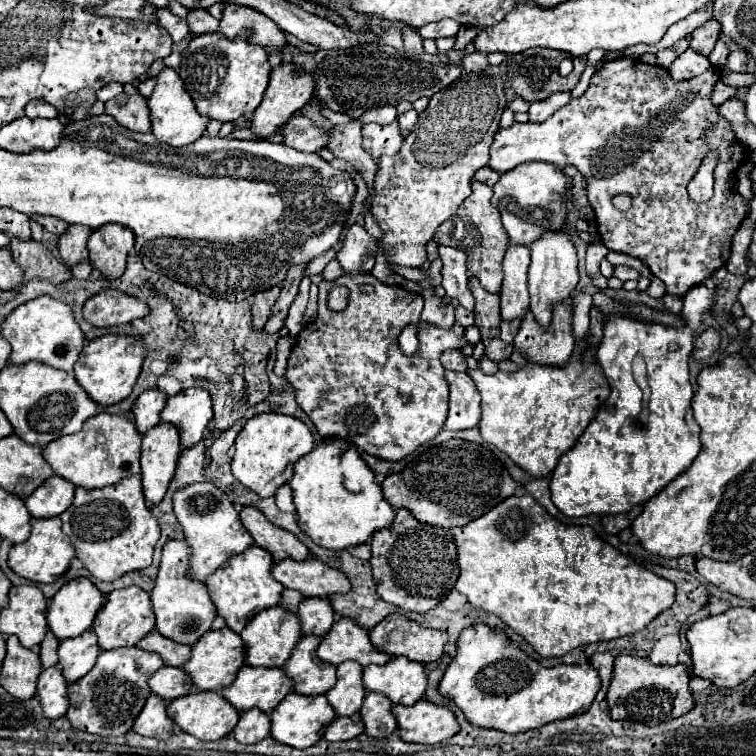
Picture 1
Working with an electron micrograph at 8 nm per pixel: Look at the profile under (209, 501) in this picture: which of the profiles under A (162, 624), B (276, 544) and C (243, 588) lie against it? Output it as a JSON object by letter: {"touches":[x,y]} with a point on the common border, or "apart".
{"A":{"touches":[189,562]},"B":{"touches":[246,528]},"C":{"touches":[229,558]}}

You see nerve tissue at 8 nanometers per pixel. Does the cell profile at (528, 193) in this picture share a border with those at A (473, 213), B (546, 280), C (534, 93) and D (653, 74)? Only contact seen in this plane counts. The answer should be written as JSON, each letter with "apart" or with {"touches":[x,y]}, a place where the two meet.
{"A":{"touches":[499,214]},"B":{"touches":[544,232]},"C":"apart","D":{"touches":[532,161]}}

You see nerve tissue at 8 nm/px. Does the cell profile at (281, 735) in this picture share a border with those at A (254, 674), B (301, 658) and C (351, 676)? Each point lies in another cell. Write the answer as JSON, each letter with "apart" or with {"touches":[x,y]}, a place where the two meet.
{"A":{"touches":[282,700]},"B":{"touches":[308,695]},"C":{"touches":[330,704]}}

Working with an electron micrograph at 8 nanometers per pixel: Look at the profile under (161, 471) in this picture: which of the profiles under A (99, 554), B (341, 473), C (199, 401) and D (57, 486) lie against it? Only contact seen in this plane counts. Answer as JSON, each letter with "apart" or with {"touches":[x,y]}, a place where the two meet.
{"A":{"touches":[143,491]},"B":"apart","C":{"touches":[178,431]},"D":"apart"}

